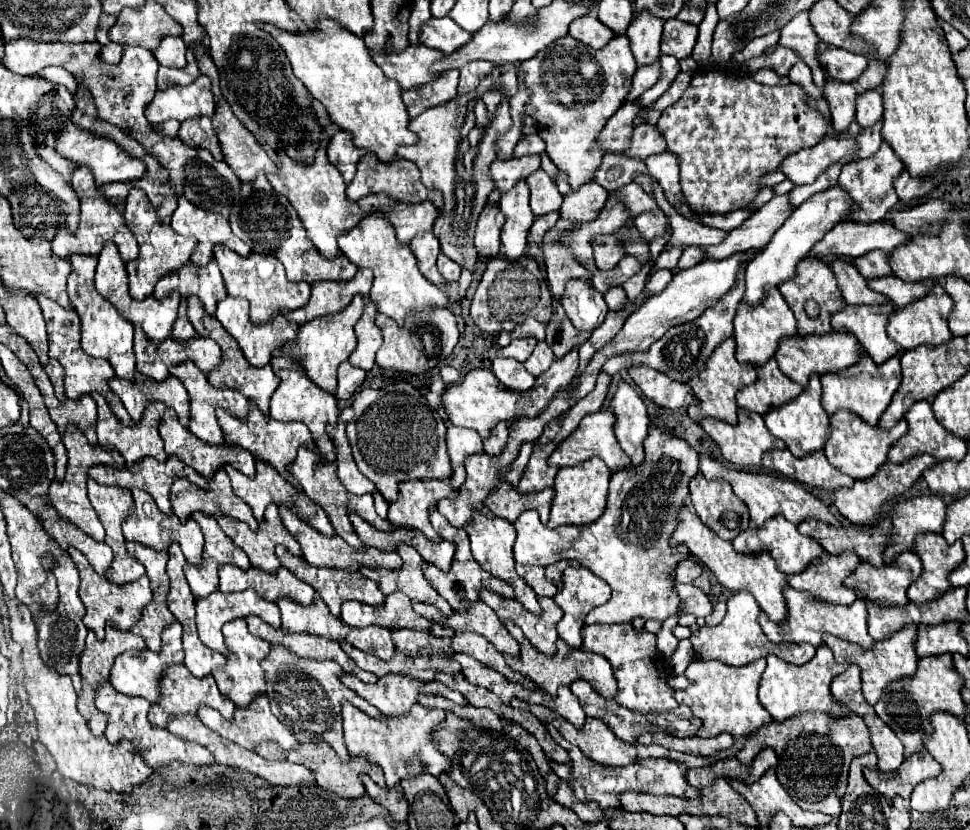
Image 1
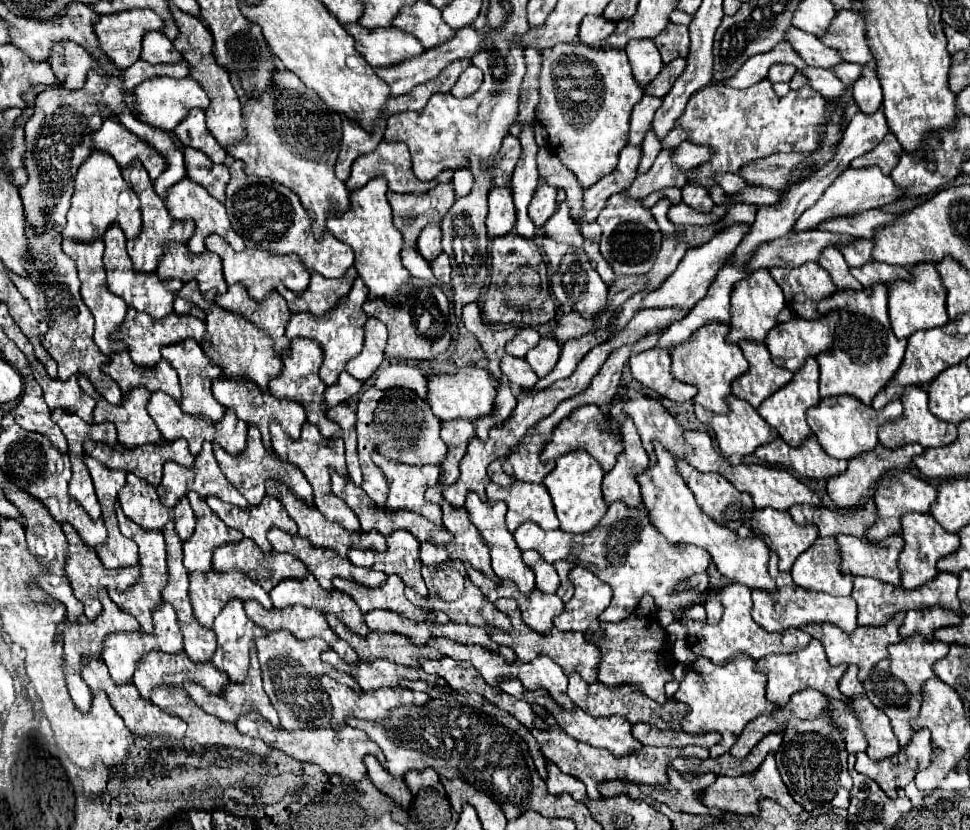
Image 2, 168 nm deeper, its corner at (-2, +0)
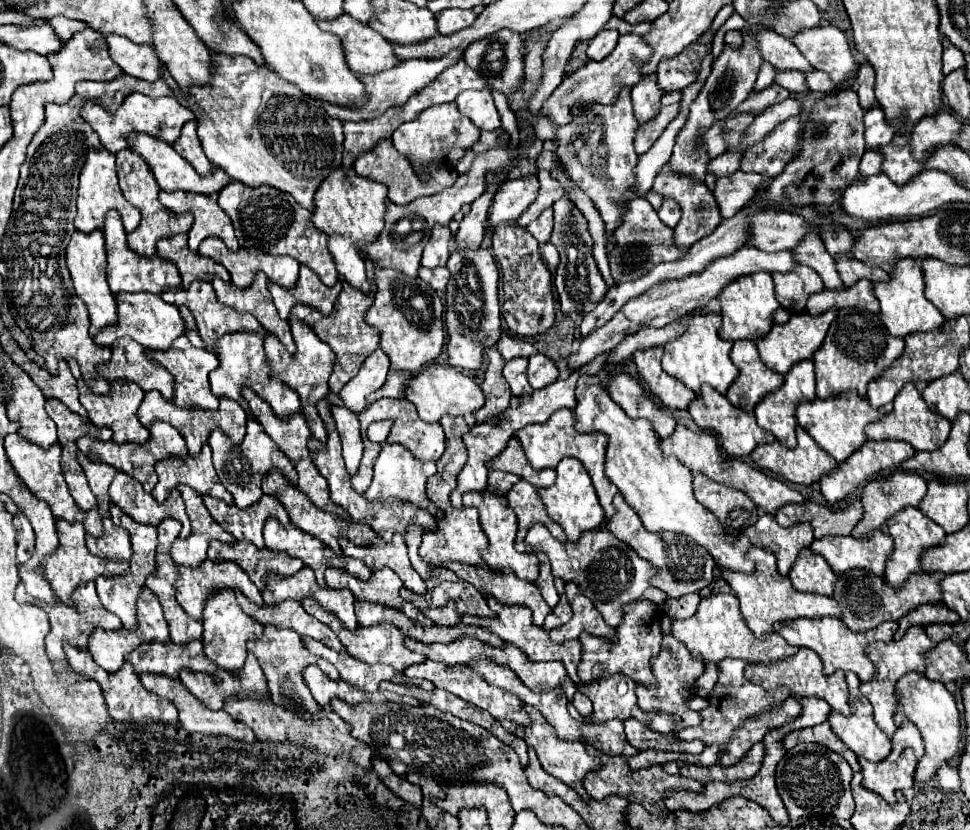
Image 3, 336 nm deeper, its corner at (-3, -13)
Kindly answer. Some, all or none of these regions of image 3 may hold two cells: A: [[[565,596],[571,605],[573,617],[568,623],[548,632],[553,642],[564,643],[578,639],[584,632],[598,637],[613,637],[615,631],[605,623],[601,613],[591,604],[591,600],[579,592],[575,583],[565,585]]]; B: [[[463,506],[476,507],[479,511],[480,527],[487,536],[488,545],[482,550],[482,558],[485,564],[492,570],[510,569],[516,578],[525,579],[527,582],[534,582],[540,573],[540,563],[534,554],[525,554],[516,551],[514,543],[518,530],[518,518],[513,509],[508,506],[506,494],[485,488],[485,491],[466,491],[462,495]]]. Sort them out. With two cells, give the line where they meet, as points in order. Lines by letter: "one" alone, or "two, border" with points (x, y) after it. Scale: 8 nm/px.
A: one
B: one

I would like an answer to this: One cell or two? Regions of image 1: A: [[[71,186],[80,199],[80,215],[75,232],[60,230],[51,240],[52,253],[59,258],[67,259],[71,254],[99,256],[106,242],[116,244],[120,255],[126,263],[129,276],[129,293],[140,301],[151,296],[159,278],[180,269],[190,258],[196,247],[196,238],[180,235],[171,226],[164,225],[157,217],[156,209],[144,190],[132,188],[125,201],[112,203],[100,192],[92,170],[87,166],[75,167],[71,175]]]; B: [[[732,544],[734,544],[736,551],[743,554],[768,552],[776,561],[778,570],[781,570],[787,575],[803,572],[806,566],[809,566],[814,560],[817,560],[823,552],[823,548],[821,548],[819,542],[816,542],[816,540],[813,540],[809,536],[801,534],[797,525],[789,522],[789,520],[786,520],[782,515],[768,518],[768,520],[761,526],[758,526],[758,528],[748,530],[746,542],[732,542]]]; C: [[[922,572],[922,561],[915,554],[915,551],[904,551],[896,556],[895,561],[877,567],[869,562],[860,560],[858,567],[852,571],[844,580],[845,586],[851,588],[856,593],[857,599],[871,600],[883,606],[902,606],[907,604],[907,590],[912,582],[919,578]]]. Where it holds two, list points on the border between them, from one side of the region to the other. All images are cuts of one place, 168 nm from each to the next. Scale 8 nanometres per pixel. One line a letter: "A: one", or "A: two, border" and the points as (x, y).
A: two, border (125, 201), (122, 215), (138, 246), (137, 255), (126, 263)
B: one
C: one

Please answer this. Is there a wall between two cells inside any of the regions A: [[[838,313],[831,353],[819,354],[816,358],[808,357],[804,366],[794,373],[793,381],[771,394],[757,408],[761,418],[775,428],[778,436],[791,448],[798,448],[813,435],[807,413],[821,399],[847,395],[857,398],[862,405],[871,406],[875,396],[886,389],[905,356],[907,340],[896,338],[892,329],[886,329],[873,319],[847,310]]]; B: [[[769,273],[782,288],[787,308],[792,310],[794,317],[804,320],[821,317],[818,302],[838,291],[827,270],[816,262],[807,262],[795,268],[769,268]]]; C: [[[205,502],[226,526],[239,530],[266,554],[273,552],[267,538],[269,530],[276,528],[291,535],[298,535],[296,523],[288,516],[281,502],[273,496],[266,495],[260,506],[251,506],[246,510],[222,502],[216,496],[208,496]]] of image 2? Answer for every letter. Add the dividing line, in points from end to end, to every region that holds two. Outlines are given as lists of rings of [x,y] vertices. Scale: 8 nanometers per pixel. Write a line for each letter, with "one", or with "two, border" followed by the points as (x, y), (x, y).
A: two, border (816, 358), (815, 360), (818, 365), (818, 394), (820, 399)
B: one
C: one

